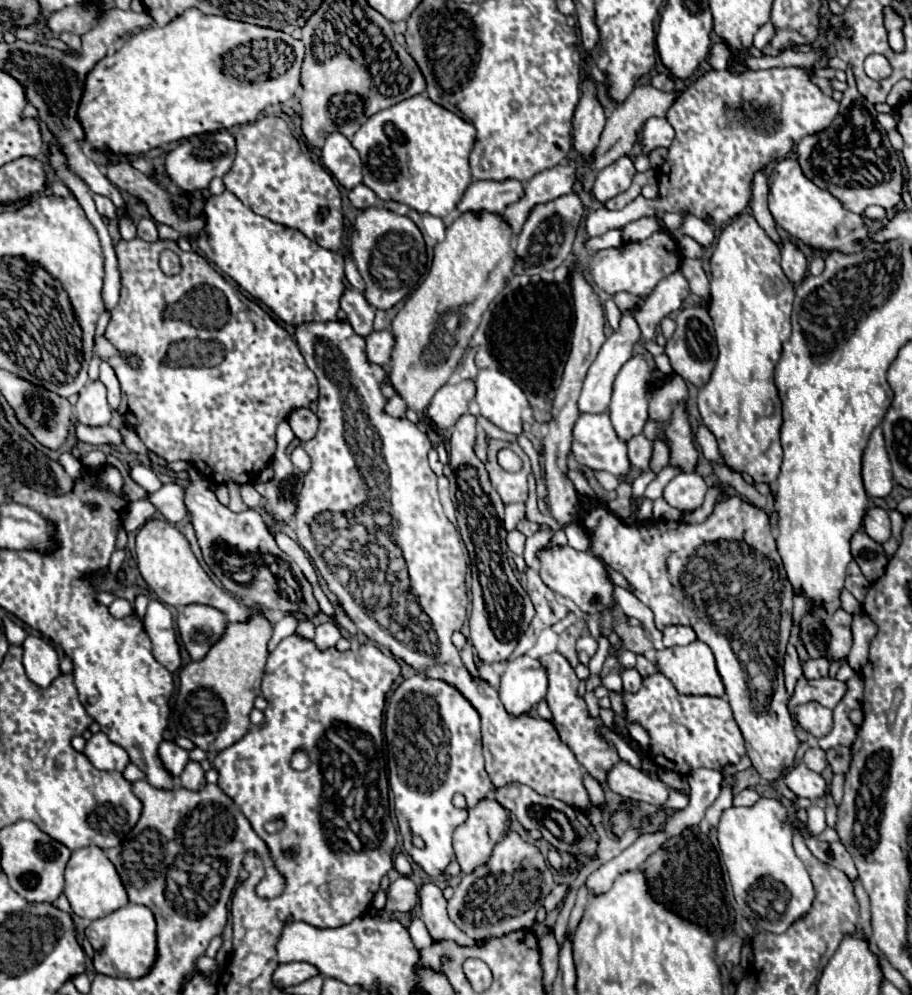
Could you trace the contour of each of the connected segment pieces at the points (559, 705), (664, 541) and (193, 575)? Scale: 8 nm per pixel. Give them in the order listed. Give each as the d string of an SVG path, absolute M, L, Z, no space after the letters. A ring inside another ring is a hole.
M558 652L546 654L538 658L540 664L546 668L548 674L548 694L546 694L546 702L552 710L554 716L554 724L558 728L560 738L570 746L570 750L574 752L574 756L578 758L578 762L586 768L588 774L592 774L598 782L606 782L606 768L610 768L610 764L618 762L618 754L616 750L612 750L612 742L602 740L596 734L596 726L602 722L600 718L590 718L588 710L586 710L586 702L584 698L580 698L576 694L576 688L580 684L578 676L574 674L574 668L568 664L568 660L564 656L560 656Z
M732 496L716 504L712 516L702 524L654 520L646 526L628 526L600 504L592 504L582 526L592 536L590 550L626 578L634 596L654 612L658 630L670 624L692 626L698 640L712 648L752 766L764 780L782 776L782 770L794 764L798 748L782 672L792 628L792 584L778 554L768 514L740 496ZM712 542L718 542L716 552L708 554L706 548L706 554L698 554L700 546ZM720 542L736 542L746 546L746 552L720 552L724 548Z
M148 520L136 536L136 562L146 584L156 592L158 600L170 606L188 606L188 604L204 604L212 606L230 622L246 620L246 608L220 586L216 586L204 568L198 564L196 556L190 550L188 540L182 532L170 526L166 520Z

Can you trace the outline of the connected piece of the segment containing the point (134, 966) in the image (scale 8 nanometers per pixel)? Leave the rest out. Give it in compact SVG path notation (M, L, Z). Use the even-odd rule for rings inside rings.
M128 904L118 912L94 920L86 928L86 938L94 948L94 968L100 974L108 974L112 978L144 978L158 960L156 948L156 920L150 908L140 904Z

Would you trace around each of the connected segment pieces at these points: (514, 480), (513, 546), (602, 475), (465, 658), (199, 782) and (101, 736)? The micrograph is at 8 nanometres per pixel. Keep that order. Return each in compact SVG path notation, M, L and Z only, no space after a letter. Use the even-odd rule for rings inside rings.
M490 440L490 446L488 446L488 462L486 462L486 470L490 474L490 480L492 480L492 486L498 490L500 498L504 500L504 504L510 504L510 502L526 502L526 496L528 496L528 474L530 474L530 460L528 456L524 454L524 450L516 444L516 442L502 442L502 440ZM502 448L510 448L514 454L518 454L524 462L522 470L516 472L516 474L510 474L506 472L500 464L498 464L498 452Z
M512 530L508 532L508 548L516 554L516 556L522 556L524 554L524 544L526 544L526 536L520 532L520 530Z
M596 472L596 480L598 480L608 492L614 492L614 490L618 488L618 480L616 480L612 474L608 474L608 472Z
M468 642L468 644L464 646L464 650L462 650L462 662L464 662L466 670L468 670L474 678L478 678L478 670L476 670L476 666L474 666L474 662L472 662L472 644L470 644L470 642Z
M188 762L182 776L180 776L180 786L188 788L192 792L198 792L206 786L206 778L204 778L204 770L200 768L198 762Z
M104 732L92 734L92 738L86 742L84 754L98 770L120 770L122 772L124 766L130 764L128 752L122 746L110 742Z

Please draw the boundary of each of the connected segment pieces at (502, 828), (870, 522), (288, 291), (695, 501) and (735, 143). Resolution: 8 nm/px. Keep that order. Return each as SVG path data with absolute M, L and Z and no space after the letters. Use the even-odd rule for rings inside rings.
M492 798L480 800L468 812L468 820L462 826L458 826L454 832L454 852L456 852L456 860L464 874L474 872L478 866L482 866L490 860L492 848L506 834L506 828L508 828L508 812Z
M870 508L864 516L864 530L876 542L886 542L890 538L890 518L884 508Z
M228 190L210 196L204 214L204 232L194 240L204 256L240 288L266 304L286 324L336 320L340 298L346 292L344 262L338 252L318 246L300 230L254 214Z
M682 472L664 488L664 500L678 510L694 510L702 506L706 482L694 472Z
M770 68L770 70L748 70L744 74L730 74L728 70L710 70L698 82L690 84L682 96L672 104L666 114L668 122L676 130L676 136L668 148L668 160L658 170L660 194L654 200L638 196L622 210L606 210L604 206L586 218L588 234L602 234L610 228L624 228L640 216L662 216L664 212L690 212L698 218L710 216L716 226L724 226L738 216L750 202L754 172L766 168L770 162L782 160L794 144L808 134L820 132L838 114L838 102L824 96L818 86L808 80L804 68Z

